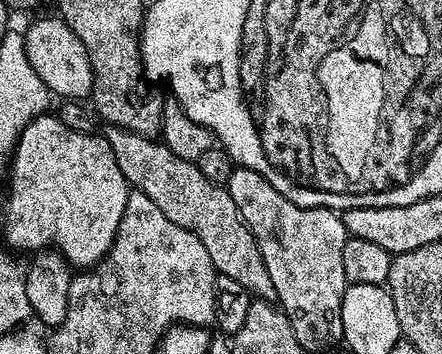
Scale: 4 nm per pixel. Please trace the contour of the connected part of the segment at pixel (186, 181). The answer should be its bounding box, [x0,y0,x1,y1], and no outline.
[102,125,275,300]

